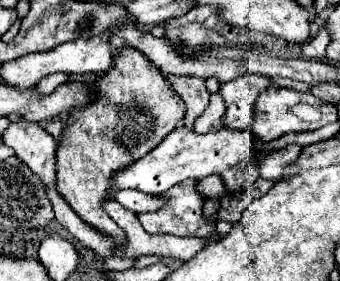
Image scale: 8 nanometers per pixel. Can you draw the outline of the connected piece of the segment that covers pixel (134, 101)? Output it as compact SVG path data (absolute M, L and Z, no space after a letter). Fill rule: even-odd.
M126 49L116 55L114 67L100 79L100 99L96 101L98 103L92 103L92 107L84 107L84 111L76 111L76 115L70 115L66 121L64 141L62 145L58 145L56 151L56 187L58 193L66 199L66 203L76 211L76 215L80 215L82 221L86 221L96 231L112 237L114 243L122 247L128 239L104 209L104 201L110 199L112 175L148 155L148 151L152 151L168 133L180 127L180 121L184 119L184 103L178 95L172 93L162 73L156 71L152 63L144 59L144 55L136 55L136 51Z

